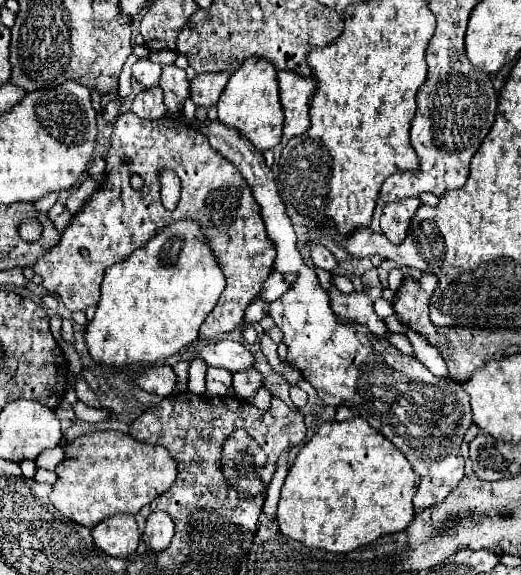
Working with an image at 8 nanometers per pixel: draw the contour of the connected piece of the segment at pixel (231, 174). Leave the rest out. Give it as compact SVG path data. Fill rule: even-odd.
M133 112L121 114L117 118L117 122L113 124L111 148L109 148L105 160L107 160L107 172L109 172L107 184L99 186L99 190L91 196L91 200L73 216L71 224L65 228L65 232L61 236L61 242L33 264L35 274L39 274L43 278L43 286L49 292L57 294L59 300L63 300L63 304L71 312L85 310L87 306L95 306L99 302L99 286L103 282L103 274L109 266L113 266L115 262L127 260L137 248L145 246L157 234L157 230L161 230L173 222L179 222L179 220L193 220L201 226L201 232L205 234L205 242L209 244L211 252L215 254L215 258L227 278L227 286L225 286L217 306L213 308L213 312L205 318L205 322L199 328L199 338L215 340L215 338L221 338L223 334L239 328L243 322L245 308L259 296L263 282L273 272L273 258L277 254L273 250L273 242L269 244L269 236L265 234L265 224L261 222L261 210L251 194L249 184L241 176L241 172L229 160L225 160L217 150L213 150L209 140L197 128L181 124L181 120L167 118L167 116L163 116L159 120L141 120ZM163 168L175 170L177 176L181 178L181 186L183 186L181 200L173 212L165 210L161 204L161 198L159 198L159 172ZM133 172L137 172L145 180L145 184L139 192L129 186L129 178Z

